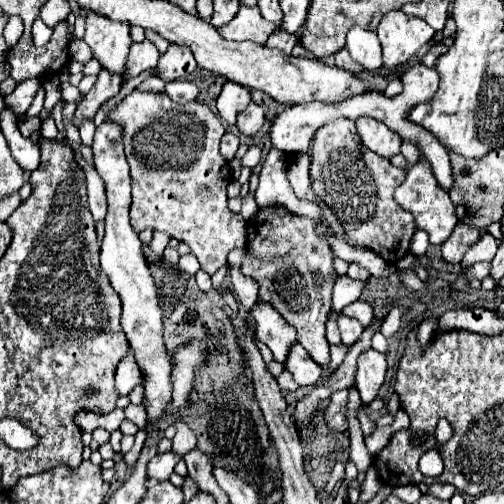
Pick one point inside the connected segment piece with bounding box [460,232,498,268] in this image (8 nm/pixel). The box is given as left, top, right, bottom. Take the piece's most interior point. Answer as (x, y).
(485, 248)

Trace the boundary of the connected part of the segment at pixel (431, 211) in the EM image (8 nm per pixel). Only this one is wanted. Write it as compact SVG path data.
M424 158L418 160L414 166L408 166L408 170L406 170L406 180L396 188L394 200L396 200L404 210L408 210L408 212L414 214L416 226L428 232L432 244L442 244L442 242L446 242L448 236L452 234L454 226L458 224L456 206L452 204L448 192L444 192L444 190L436 184L436 178L434 178L434 174L432 174L432 168L430 168L428 160L424 160Z

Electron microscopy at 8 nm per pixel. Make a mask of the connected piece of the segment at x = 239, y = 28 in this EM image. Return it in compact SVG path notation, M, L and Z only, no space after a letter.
M242 6L232 22L220 28L220 36L226 40L252 40L256 44L266 44L268 36L274 32L274 24L260 16L258 8Z

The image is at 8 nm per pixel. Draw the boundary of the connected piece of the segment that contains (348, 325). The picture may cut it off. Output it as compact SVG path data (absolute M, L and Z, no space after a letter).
M342 314L338 316L338 328L340 328L342 344L346 344L346 346L352 346L360 338L360 334L364 332L364 326L358 320L352 320Z

